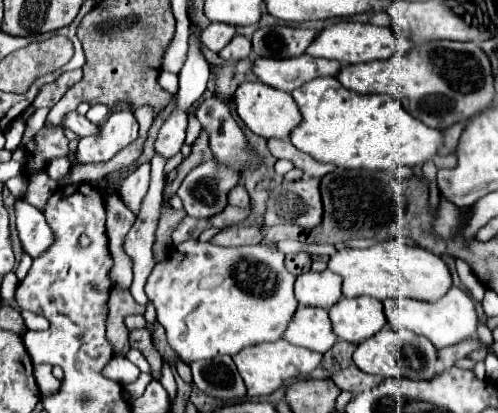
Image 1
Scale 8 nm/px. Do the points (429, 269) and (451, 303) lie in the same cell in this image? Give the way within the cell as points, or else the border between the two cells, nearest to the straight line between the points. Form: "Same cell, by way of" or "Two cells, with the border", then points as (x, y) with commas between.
Two cells, with the border (411, 299), (421, 300), (424, 302), (435, 302), (441, 300), (444, 296), (446, 296), (446, 294), (455, 286)

